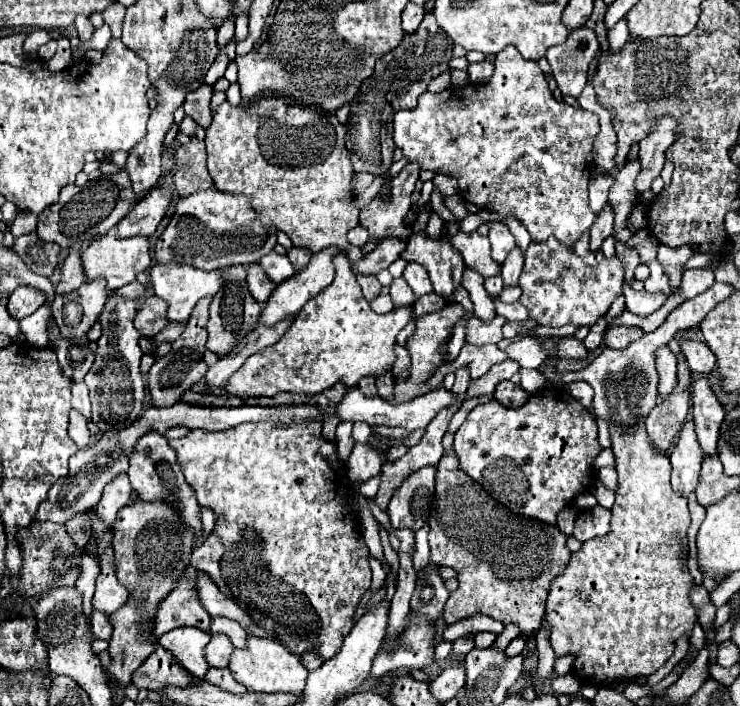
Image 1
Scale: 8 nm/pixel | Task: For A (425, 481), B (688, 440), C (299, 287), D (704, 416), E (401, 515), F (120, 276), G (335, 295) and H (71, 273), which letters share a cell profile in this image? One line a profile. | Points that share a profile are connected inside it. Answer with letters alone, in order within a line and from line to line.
A E
B
C
D
F
G
H

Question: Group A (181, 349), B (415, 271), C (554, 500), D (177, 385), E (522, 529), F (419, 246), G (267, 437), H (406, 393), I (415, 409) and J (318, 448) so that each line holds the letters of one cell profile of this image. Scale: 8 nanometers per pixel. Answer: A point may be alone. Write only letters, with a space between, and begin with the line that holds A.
A D
B
C
E
F
G J
H
I

